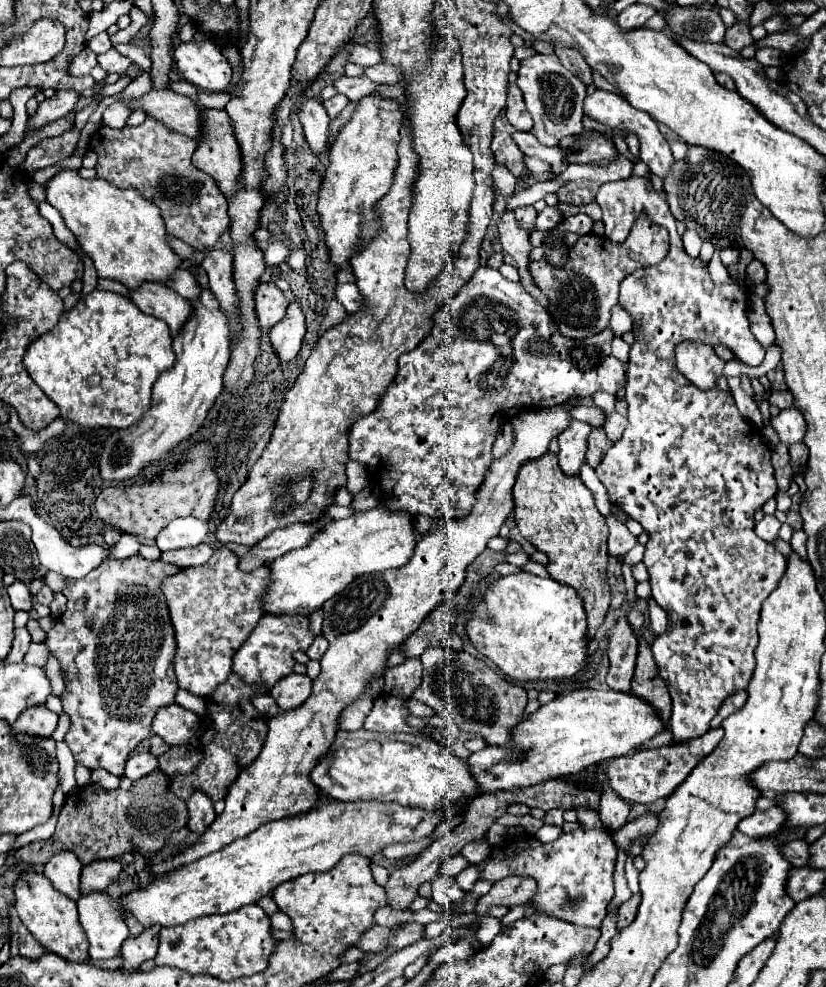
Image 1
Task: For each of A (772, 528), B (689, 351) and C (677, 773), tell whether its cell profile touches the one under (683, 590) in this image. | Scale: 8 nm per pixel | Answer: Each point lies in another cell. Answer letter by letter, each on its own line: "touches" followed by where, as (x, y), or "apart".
A: touches (759, 535)
B: touches (682, 373)
C: touches (692, 738)

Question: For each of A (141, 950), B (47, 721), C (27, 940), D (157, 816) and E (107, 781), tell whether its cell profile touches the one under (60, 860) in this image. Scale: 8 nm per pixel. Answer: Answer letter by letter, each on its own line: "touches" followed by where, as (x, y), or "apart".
A: apart
B: apart
C: apart
D: touches (64, 850)
E: apart

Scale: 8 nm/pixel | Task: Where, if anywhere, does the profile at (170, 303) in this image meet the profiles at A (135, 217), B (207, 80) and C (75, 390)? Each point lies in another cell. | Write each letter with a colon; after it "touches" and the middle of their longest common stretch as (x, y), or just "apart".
A: touches (147, 281)
B: apart
C: touches (151, 315)

